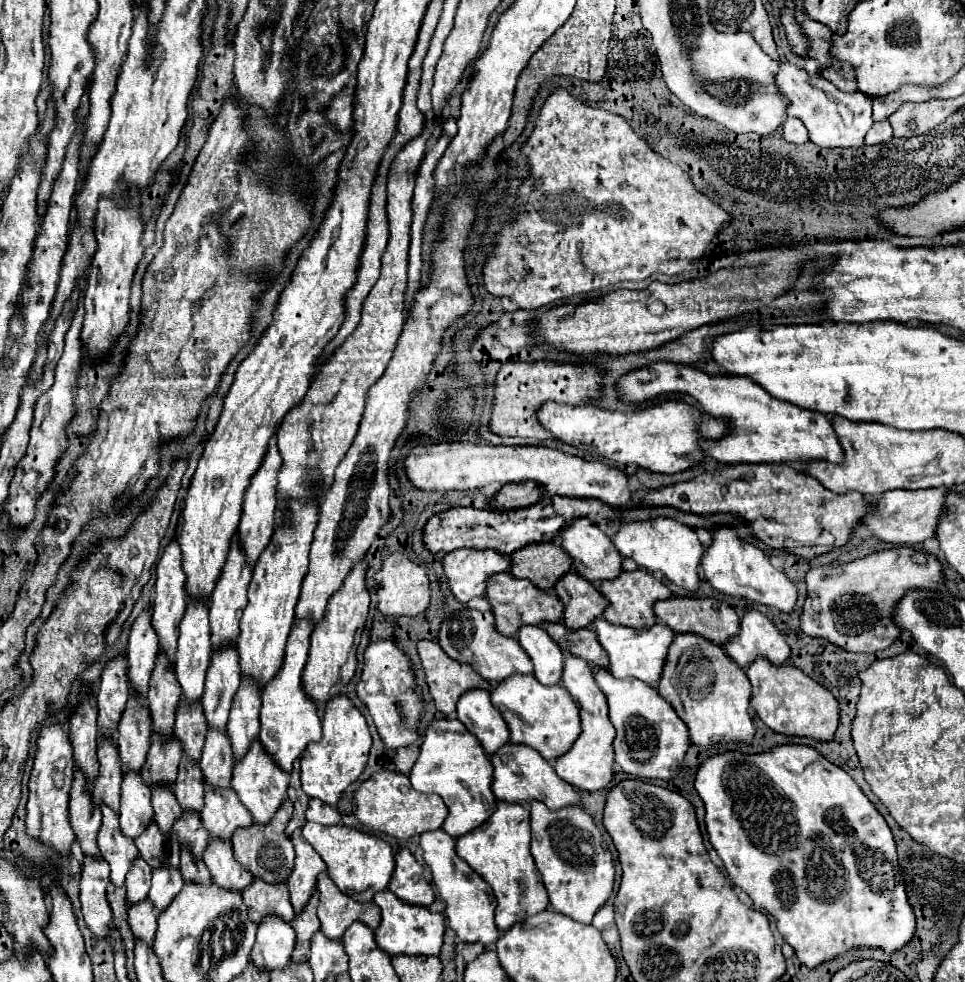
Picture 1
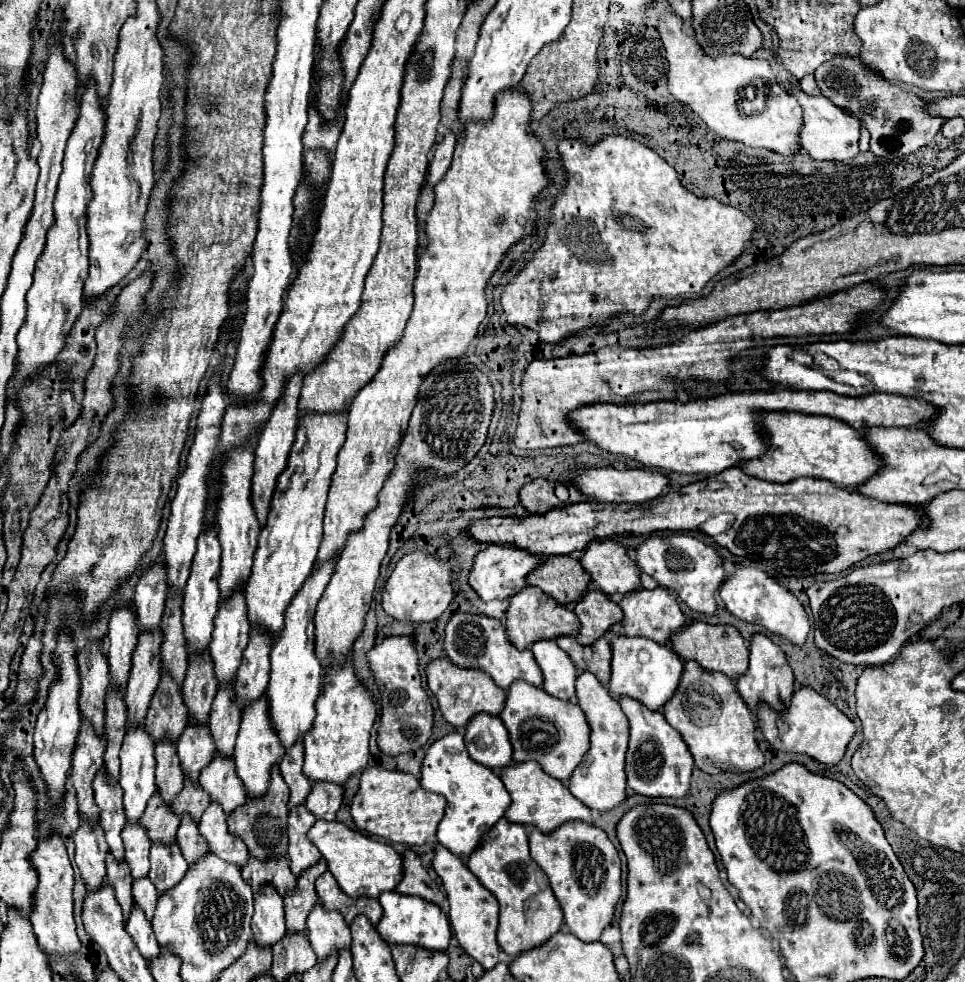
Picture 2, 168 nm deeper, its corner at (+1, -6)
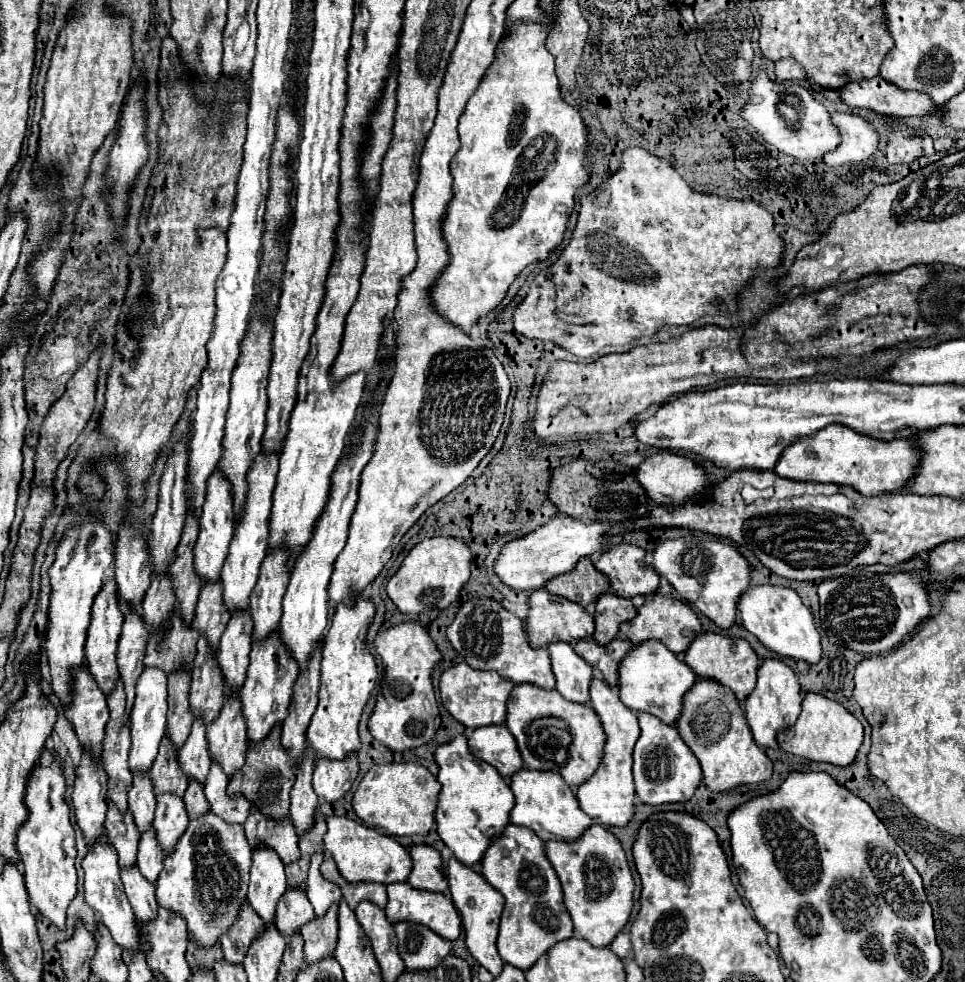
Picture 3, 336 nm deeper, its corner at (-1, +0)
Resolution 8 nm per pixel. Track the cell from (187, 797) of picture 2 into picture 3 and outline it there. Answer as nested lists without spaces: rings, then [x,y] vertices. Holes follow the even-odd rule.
[[[193,722],[189,738],[185,740],[185,746],[181,746],[179,750],[179,764],[189,778],[205,782],[211,768],[211,758],[209,742],[205,738],[205,726],[201,726],[201,722]]]

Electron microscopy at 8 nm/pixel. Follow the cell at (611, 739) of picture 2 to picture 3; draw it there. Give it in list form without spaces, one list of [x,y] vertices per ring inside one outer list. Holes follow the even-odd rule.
[[[595,678],[591,682],[591,706],[601,718],[601,724],[607,734],[607,744],[605,744],[605,756],[597,768],[597,772],[583,782],[575,794],[579,800],[581,810],[597,818],[603,826],[627,826],[635,814],[635,784],[633,784],[633,746],[639,738],[639,724],[637,724],[637,712],[629,710],[621,700],[619,694],[609,688],[603,680]]]

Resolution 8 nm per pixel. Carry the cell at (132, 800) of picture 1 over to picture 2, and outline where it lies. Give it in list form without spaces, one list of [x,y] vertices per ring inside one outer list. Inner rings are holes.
[[[143,726],[139,728],[129,728],[123,740],[121,748],[121,778],[119,786],[123,788],[123,806],[125,806],[125,816],[127,822],[135,824],[143,816],[143,810],[147,808],[147,802],[151,796],[157,792],[155,786],[155,758],[153,758],[153,740],[147,736]]]

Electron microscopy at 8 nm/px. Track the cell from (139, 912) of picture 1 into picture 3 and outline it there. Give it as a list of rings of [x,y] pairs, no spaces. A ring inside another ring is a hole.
[[[153,828],[145,830],[139,838],[139,854],[137,854],[137,868],[149,882],[155,882],[163,866],[163,854],[161,846],[157,846],[157,836],[153,834]]]

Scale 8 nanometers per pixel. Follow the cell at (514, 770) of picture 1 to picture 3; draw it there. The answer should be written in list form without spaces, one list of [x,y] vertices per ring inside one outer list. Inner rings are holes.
[[[523,768],[517,774],[513,774],[511,792],[515,796],[511,824],[531,828],[543,842],[547,840],[573,842],[581,838],[581,834],[593,824],[593,820],[577,806],[577,798],[557,772],[539,772]]]

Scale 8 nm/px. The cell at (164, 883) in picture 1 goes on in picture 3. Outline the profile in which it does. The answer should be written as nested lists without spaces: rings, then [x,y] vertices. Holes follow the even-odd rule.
[[[159,794],[153,828],[157,830],[157,840],[165,854],[175,848],[175,842],[181,838],[187,824],[189,816],[183,798],[177,798],[177,794]]]

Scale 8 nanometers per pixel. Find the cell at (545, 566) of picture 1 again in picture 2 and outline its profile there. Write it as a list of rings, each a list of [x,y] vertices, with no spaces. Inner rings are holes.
[[[545,556],[527,576],[527,584],[541,588],[559,604],[571,604],[587,592],[591,576],[571,556]]]

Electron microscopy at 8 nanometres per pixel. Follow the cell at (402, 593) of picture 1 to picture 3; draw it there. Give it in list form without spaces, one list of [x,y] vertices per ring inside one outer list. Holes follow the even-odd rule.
[[[435,536],[425,538],[411,548],[401,568],[387,584],[387,594],[395,602],[395,606],[405,614],[425,614],[433,610],[443,610],[457,602],[463,584],[471,576],[473,554],[465,540],[453,536]]]

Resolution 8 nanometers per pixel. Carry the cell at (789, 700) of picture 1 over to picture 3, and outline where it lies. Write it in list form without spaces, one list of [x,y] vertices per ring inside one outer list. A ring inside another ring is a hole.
[[[807,694],[803,698],[803,710],[795,726],[791,730],[779,732],[777,742],[779,748],[789,754],[815,762],[829,762],[835,766],[849,766],[863,744],[863,726],[839,702],[829,700],[821,694]]]

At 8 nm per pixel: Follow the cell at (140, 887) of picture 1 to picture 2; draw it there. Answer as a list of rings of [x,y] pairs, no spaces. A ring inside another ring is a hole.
[[[127,824],[123,828],[125,842],[125,862],[131,868],[131,878],[139,880],[149,874],[149,848],[151,840],[147,838],[141,824]]]

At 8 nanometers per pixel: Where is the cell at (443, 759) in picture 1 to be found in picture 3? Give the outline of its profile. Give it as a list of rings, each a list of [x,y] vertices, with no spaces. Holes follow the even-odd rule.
[[[457,736],[437,748],[435,760],[439,764],[437,780],[441,784],[437,800],[437,834],[451,848],[453,856],[463,866],[481,862],[489,844],[499,838],[509,824],[509,810],[513,808],[513,794],[501,774],[487,762],[479,762],[467,748],[467,738]]]

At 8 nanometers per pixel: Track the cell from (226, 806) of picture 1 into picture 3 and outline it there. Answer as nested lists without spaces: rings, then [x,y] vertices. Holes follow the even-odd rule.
[[[239,694],[225,700],[221,714],[213,726],[207,726],[207,740],[211,758],[219,762],[227,776],[245,764],[247,750],[247,734],[245,734],[245,718],[241,718],[241,700]]]

